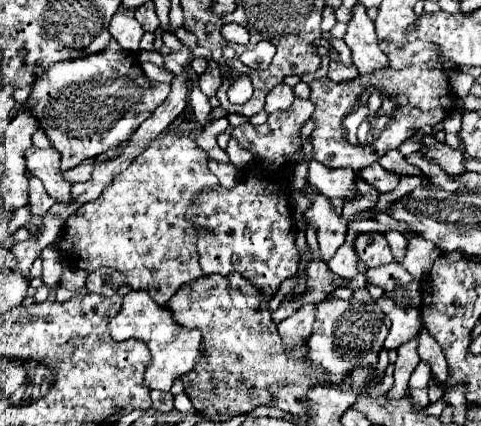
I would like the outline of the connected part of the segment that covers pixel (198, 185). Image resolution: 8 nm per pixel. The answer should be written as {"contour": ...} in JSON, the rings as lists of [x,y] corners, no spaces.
{"contour":[[[169,133],[159,135],[141,155],[131,161],[125,171],[113,177],[113,183],[105,187],[95,201],[83,205],[79,213],[67,219],[63,233],[51,247],[65,253],[69,259],[73,259],[77,269],[87,273],[93,273],[99,267],[109,267],[123,273],[127,277],[125,283],[131,289],[147,289],[159,305],[165,305],[183,285],[203,275],[199,269],[199,257],[195,257],[195,241],[199,239],[201,231],[185,221],[185,211],[203,187],[217,183],[217,177],[207,169],[207,153],[193,139]]]}

